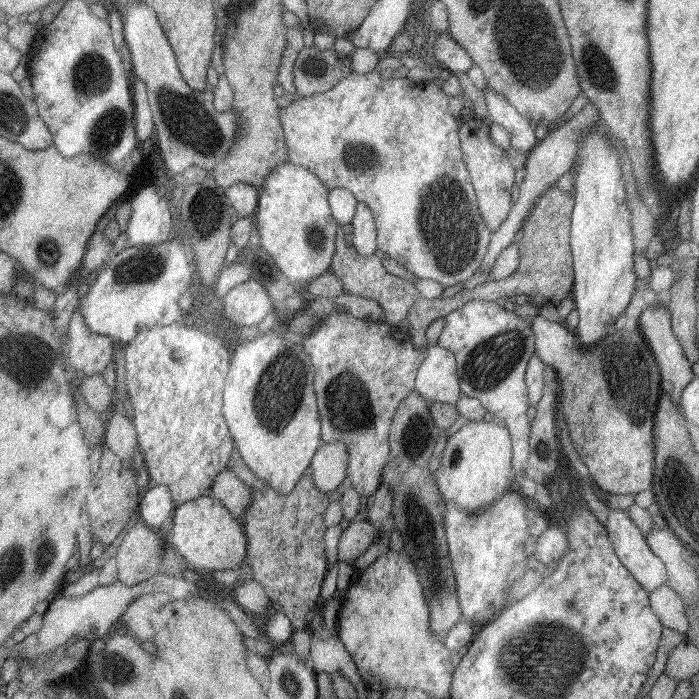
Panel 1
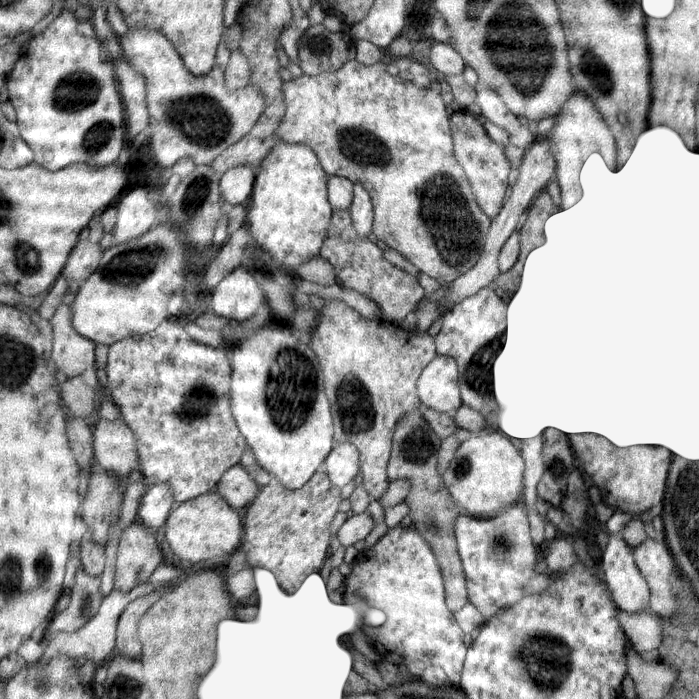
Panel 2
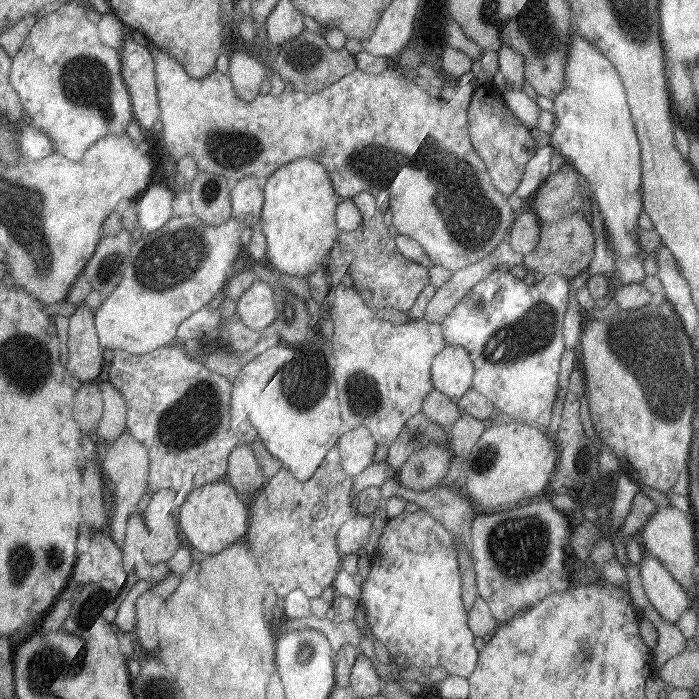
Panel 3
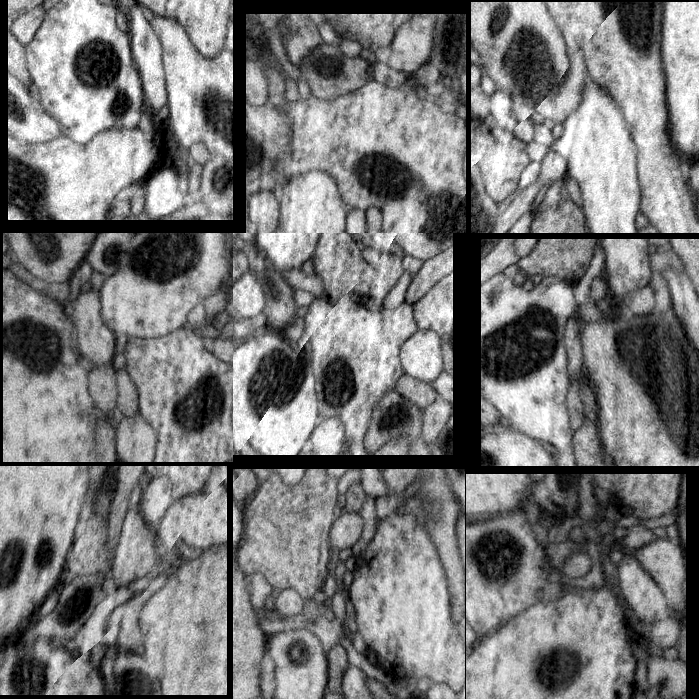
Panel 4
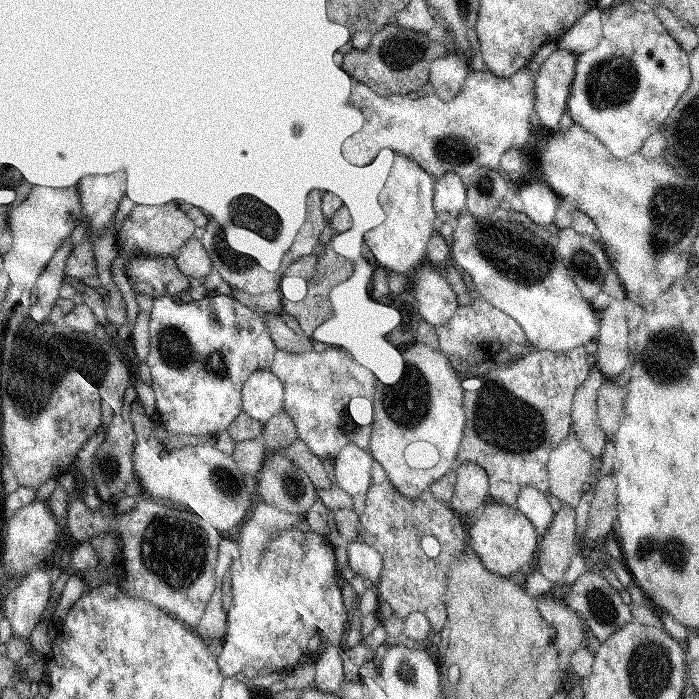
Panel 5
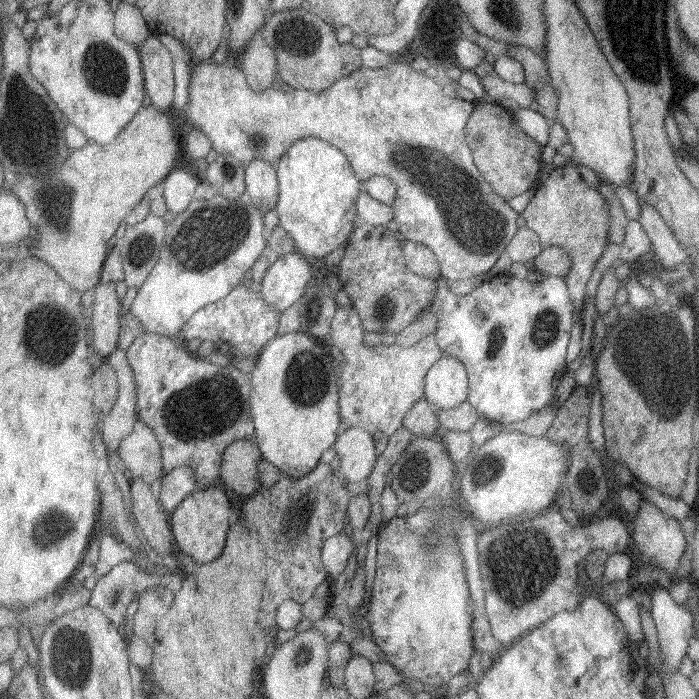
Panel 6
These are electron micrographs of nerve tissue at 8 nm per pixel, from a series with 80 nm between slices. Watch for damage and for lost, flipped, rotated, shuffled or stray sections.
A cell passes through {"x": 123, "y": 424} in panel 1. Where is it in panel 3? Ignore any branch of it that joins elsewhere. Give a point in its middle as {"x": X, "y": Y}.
{"x": 126, "y": 463}

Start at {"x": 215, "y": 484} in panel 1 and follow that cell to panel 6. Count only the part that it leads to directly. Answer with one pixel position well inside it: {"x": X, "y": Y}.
{"x": 239, "y": 463}

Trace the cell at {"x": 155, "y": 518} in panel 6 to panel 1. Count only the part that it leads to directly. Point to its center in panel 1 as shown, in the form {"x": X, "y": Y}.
{"x": 139, "y": 557}

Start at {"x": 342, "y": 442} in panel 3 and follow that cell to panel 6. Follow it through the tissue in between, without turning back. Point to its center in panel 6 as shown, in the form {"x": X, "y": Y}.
{"x": 355, "y": 452}

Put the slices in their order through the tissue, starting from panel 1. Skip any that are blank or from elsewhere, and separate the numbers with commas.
1, 2, 4, 3, 5, 6

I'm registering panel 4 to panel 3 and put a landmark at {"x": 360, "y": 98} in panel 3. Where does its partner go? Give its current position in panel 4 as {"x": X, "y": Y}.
{"x": 376, "y": 110}

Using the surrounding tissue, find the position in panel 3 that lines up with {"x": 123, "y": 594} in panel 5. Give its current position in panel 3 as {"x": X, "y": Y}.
{"x": 573, "y": 593}

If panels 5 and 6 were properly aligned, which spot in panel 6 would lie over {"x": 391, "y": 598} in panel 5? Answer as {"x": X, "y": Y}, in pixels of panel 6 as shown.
{"x": 311, "y": 588}

